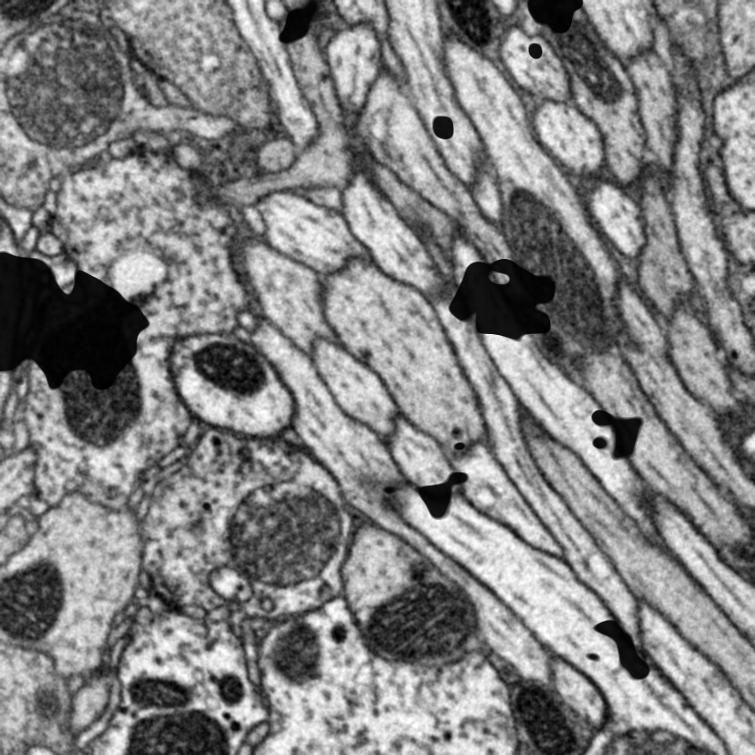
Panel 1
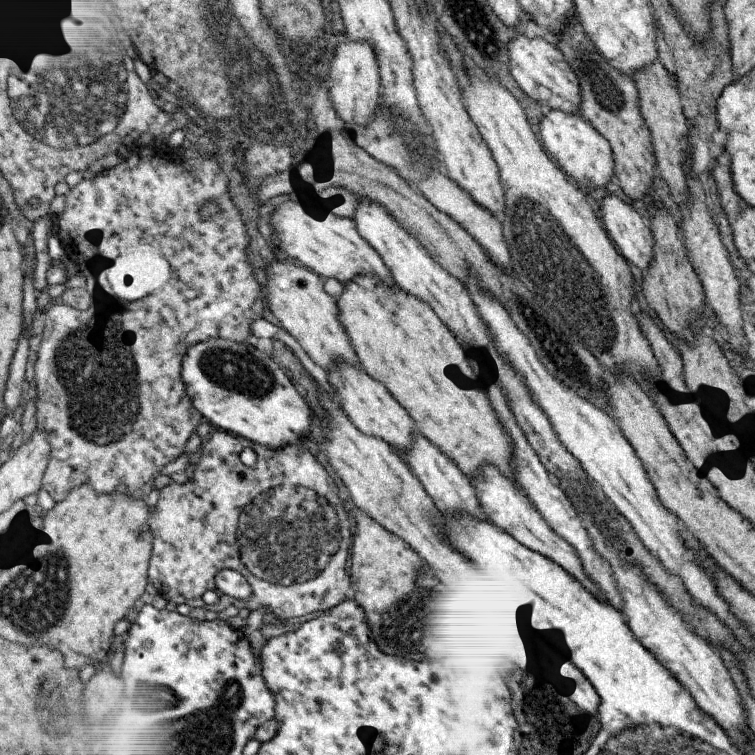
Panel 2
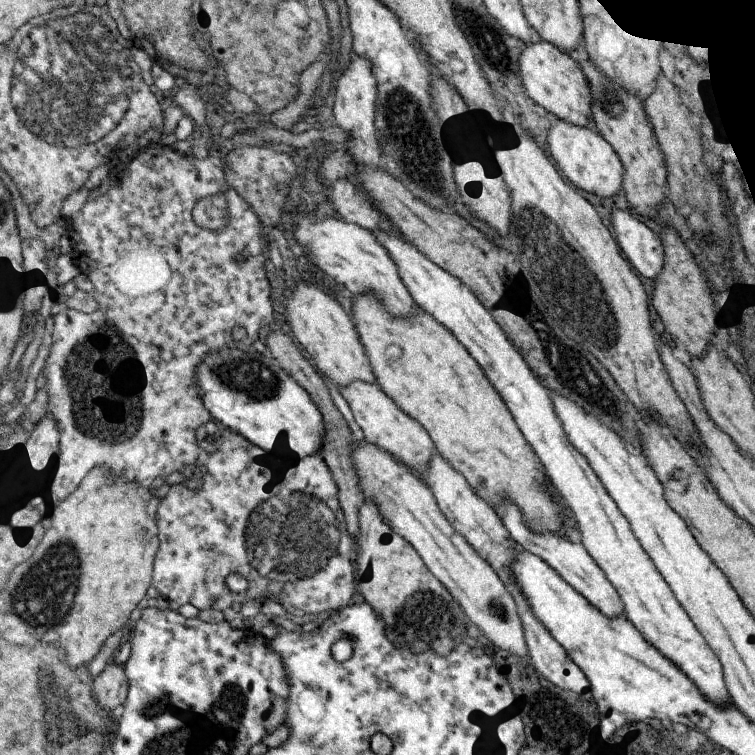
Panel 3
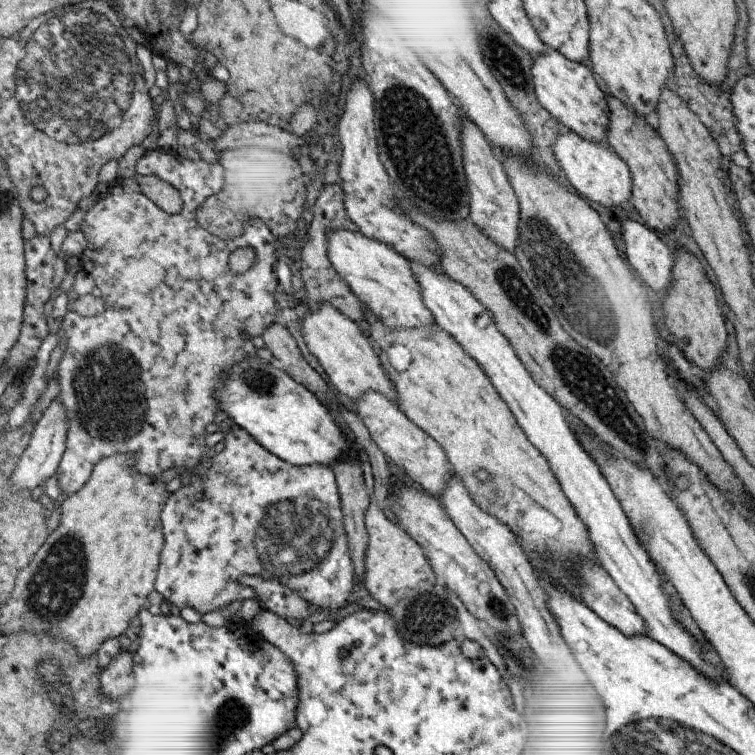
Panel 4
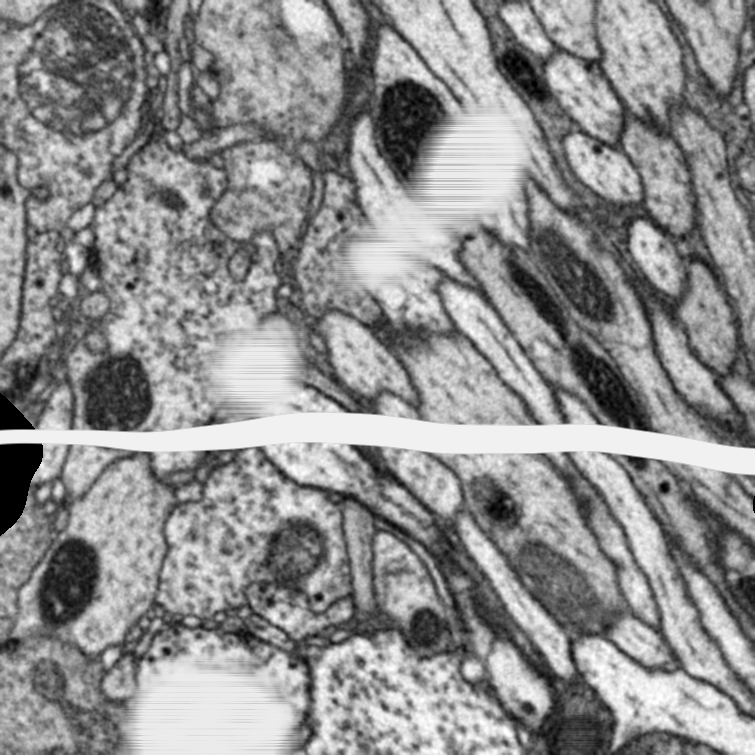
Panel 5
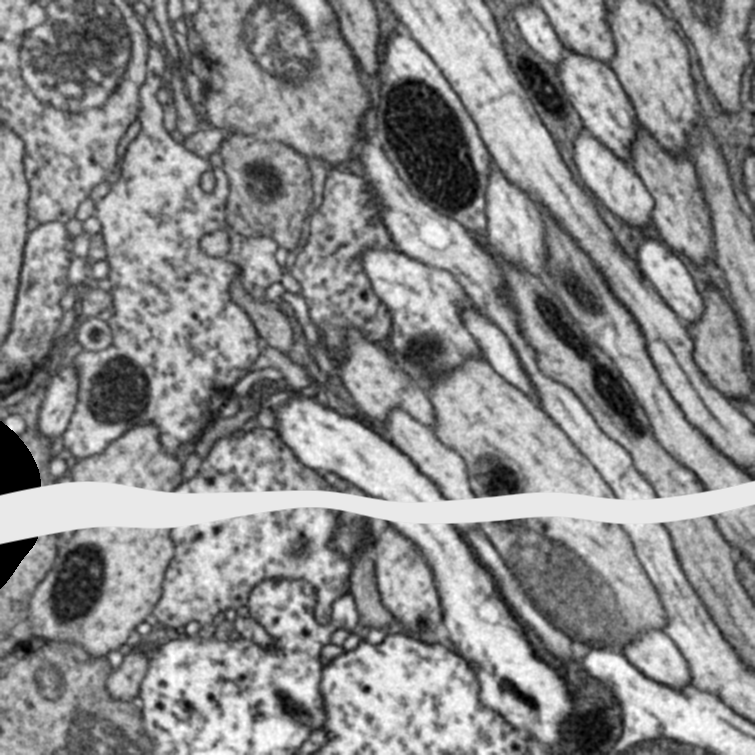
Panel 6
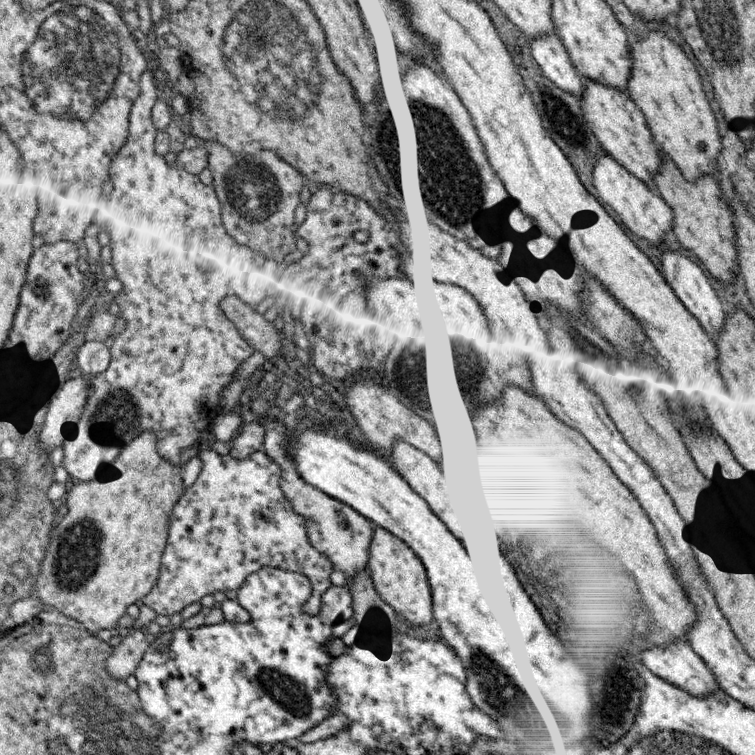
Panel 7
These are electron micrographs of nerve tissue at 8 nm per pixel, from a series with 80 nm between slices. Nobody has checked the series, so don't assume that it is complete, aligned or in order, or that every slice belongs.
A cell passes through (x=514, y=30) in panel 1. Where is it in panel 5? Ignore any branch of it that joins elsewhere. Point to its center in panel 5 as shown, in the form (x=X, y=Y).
(x=579, y=86)

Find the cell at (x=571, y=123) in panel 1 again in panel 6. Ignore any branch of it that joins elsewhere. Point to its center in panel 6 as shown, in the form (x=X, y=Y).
(x=620, y=189)

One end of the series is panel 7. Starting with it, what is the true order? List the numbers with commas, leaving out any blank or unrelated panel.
7, 6, 5, 4, 3, 2, 1

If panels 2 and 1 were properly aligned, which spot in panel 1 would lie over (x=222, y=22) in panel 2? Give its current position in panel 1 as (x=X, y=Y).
(x=222, y=22)

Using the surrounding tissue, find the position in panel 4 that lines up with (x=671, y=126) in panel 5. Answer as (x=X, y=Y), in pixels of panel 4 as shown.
(x=671, y=138)

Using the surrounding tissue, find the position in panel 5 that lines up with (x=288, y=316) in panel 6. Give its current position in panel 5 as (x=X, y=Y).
(x=288, y=318)

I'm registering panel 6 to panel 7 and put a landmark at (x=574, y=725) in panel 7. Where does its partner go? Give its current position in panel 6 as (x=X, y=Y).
(x=566, y=734)

